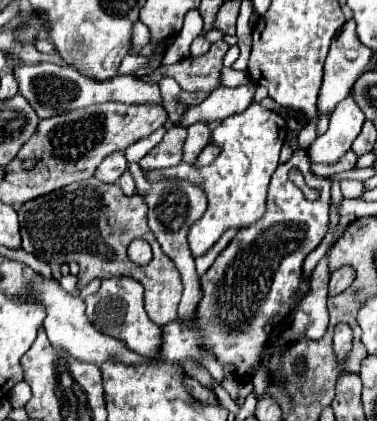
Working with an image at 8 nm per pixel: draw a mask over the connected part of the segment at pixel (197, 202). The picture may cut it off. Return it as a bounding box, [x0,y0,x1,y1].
[129,164,207,320]

